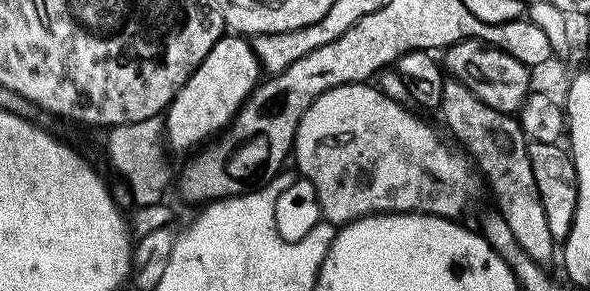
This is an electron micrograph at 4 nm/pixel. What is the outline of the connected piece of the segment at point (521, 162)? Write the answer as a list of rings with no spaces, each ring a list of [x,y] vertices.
[[[451,79],[446,80],[439,110],[451,133],[463,144],[460,145],[477,165],[485,186],[486,183],[490,186],[490,191],[498,202],[496,211],[504,217],[504,221],[508,221],[520,249],[524,249],[524,253],[528,253],[532,261],[549,264],[549,259],[556,255],[556,241],[544,217],[540,189],[536,189],[536,177],[532,177],[528,149],[530,141],[519,120],[515,116],[492,109],[463,83]]]

